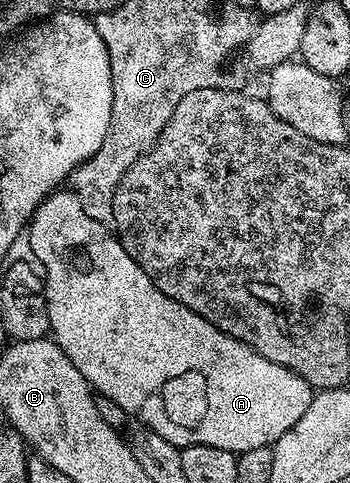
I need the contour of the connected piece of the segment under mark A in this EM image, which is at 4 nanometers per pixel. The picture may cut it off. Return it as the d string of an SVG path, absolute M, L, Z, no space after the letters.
M59 189L48 196L39 207L34 208L34 217L28 227L28 236L30 235L31 241L34 242L34 255L42 262L41 270L44 272L50 322L49 334L54 342L60 345L60 349L64 349L68 361L72 361L72 365L80 369L80 377L84 377L84 381L88 381L95 392L116 401L127 416L138 415L139 421L142 422L139 424L143 428L156 432L179 449L192 445L212 445L216 449L241 453L248 449L270 447L280 437L284 437L284 433L288 433L288 429L292 429L292 425L296 425L300 417L304 417L304 409L308 409L308 405L314 400L315 392L300 376L268 361L268 357L260 357L260 353L253 351L241 339L234 339L228 333L216 329L207 319L192 313L192 309L180 305L180 301L160 293L160 289L156 289L156 285L148 277L148 273L144 273L144 269L136 265L132 257L128 257L117 234L107 224L92 221L92 217L83 213L80 197L74 194L73 190Z

